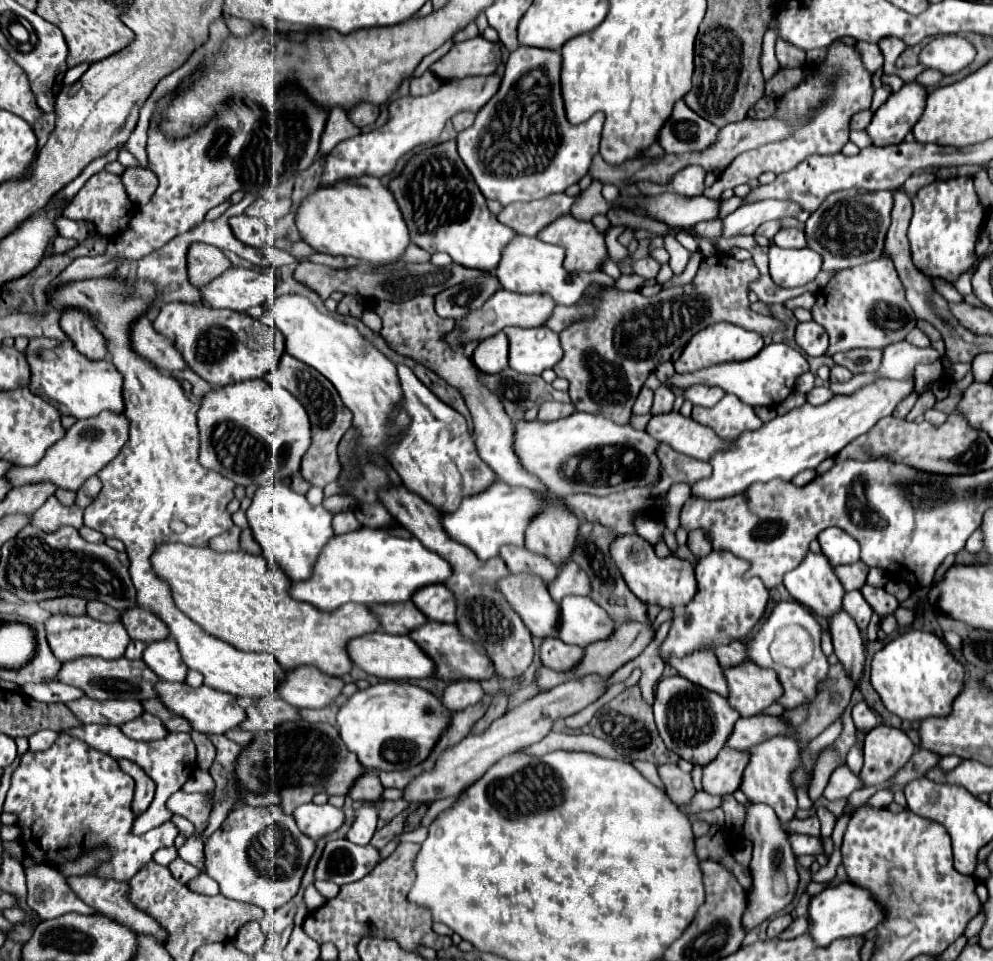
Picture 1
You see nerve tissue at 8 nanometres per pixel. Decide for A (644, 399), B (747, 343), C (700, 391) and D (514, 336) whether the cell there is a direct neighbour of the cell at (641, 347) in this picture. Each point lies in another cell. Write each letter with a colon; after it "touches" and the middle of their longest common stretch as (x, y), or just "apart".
A: touches (635, 399)
B: touches (725, 322)
C: apart
D: touches (562, 350)

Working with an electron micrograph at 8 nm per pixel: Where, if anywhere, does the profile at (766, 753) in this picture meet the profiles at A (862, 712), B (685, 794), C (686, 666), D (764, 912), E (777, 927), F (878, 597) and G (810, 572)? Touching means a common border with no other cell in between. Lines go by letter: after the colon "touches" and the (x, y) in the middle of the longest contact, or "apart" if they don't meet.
A: apart
B: apart
C: apart
D: touches (769, 806)
E: apart
F: apart
G: apart

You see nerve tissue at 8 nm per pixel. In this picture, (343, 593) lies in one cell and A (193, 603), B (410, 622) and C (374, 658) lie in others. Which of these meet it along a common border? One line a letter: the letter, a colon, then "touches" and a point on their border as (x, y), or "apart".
A: touches (318, 608)
B: touches (391, 603)
C: apart

